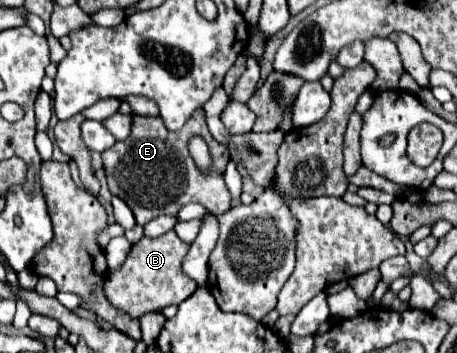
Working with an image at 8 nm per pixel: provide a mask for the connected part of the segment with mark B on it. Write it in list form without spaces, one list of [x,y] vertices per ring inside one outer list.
[[[174,230],[162,234],[160,238],[144,236],[130,250],[122,268],[110,272],[110,276],[106,278],[106,284],[104,284],[104,296],[108,298],[108,302],[114,308],[126,312],[132,318],[138,318],[146,312],[160,312],[162,308],[166,308],[170,304],[178,306],[188,296],[192,296],[196,290],[196,282],[190,280],[182,272],[182,260],[186,256],[188,248],[190,248],[190,244],[182,242]]]

